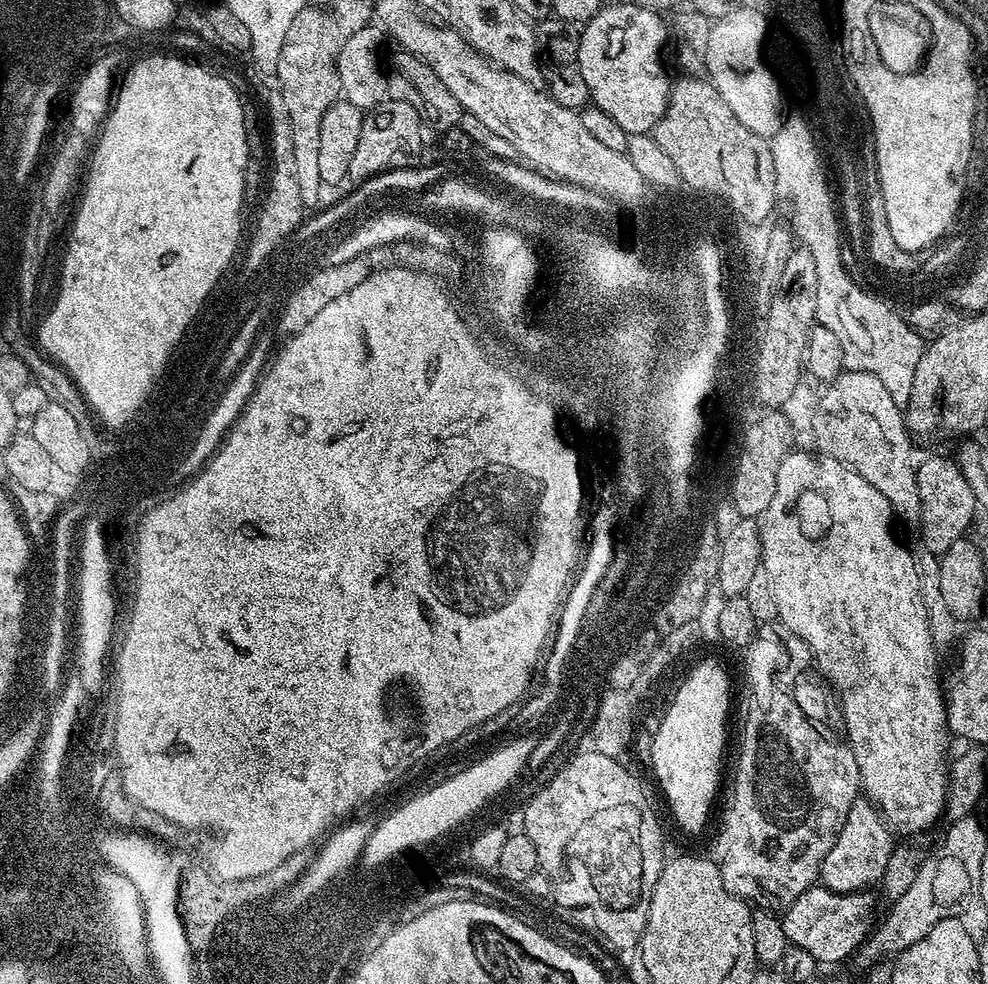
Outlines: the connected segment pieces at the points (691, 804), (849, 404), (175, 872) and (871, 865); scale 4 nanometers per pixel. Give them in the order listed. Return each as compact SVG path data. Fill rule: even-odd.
M704 658L704 668L699 668L696 676L688 679L688 684L682 685L681 695L678 702L674 706L672 712L663 722L658 724L658 731L652 736L652 772L656 775L660 782L660 788L664 791L664 796L668 799L668 808L672 811L672 816L677 820L676 824L680 828L687 826L688 828L700 828L703 824L709 823L712 812L712 799L716 796L716 787L720 784L720 763L724 760L724 739L728 736L728 672L714 658Z
M845 370L825 388L828 389L821 394L820 401L816 404L816 413L812 412L810 416L812 420L811 439L816 439L816 444L820 447L817 449L823 455L842 462L847 468L854 470L862 478L866 478L866 482L870 482L870 486L874 486L874 490L878 490L878 494L882 494L882 498L886 498L886 502L890 502L892 519L898 529L899 539L914 558L914 566L918 570L918 590L922 590L922 606L926 606L932 643L940 650L950 647L952 643L953 647L958 640L958 635L956 636L958 620L952 615L950 606L946 606L946 597L942 594L940 556L930 551L924 544L924 535L920 525L922 522L922 498L918 498L917 461L912 460L914 440L908 431L905 413L894 402L894 398L890 398L886 386L882 386L882 382L878 382L878 378L874 378L874 374L869 372Z
M100 826L100 838L104 842L102 854L106 860L118 866L128 878L132 878L132 882L142 892L144 902L146 902L145 930L162 929L165 938L178 940L182 868L176 865L175 858L164 849L167 847L163 843L157 842L149 835L145 835L142 840L136 840L139 834L140 832L135 830L117 830L112 826Z
M857 798L850 806L850 814L846 814L842 834L838 834L834 846L830 846L830 854L822 862L819 883L832 892L863 892L871 889L871 884L879 885L894 847L892 836L893 829L884 823L875 804L867 798Z

